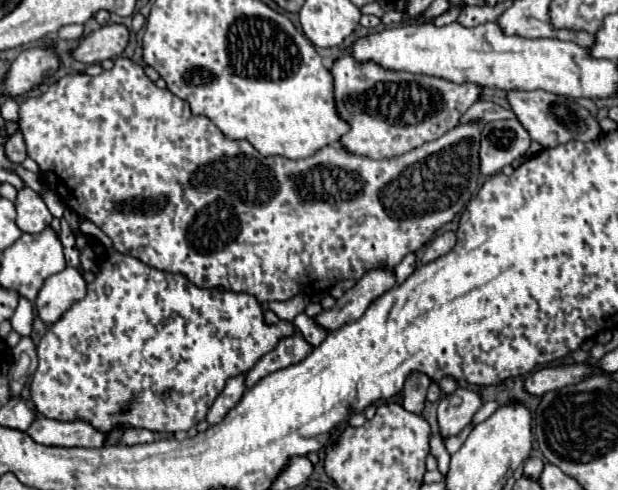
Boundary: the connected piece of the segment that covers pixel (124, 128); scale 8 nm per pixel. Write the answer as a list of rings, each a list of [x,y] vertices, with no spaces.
[[[127,57],[115,59],[111,71],[103,71],[97,77],[87,73],[67,75],[55,81],[43,95],[27,97],[19,107],[19,127],[27,145],[27,155],[37,161],[39,175],[47,183],[51,191],[55,191],[63,203],[75,211],[79,217],[95,223],[111,241],[119,253],[137,257],[139,261],[171,273],[183,273],[191,283],[199,287],[223,287],[227,291],[243,291],[251,293],[259,299],[259,303],[267,301],[289,301],[297,295],[321,295],[329,291],[337,281],[355,279],[359,281],[367,271],[377,267],[393,269],[407,253],[419,251],[437,229],[449,223],[457,213],[461,213],[467,201],[477,193],[477,177],[479,177],[479,129],[475,123],[461,123],[455,129],[447,131],[443,137],[425,143],[405,155],[391,159],[369,159],[347,153],[339,143],[319,149],[315,155],[291,161],[285,157],[263,157],[251,143],[247,141],[229,141],[223,133],[207,119],[193,115],[187,101],[175,97],[169,89],[159,89],[143,71],[143,67]]]

